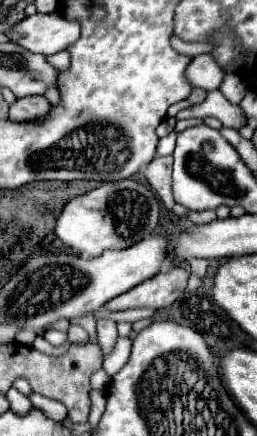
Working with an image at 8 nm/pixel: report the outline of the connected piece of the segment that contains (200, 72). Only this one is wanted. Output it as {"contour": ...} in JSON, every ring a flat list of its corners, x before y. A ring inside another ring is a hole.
{"contour":[[209,54,195,56,189,62,185,72,187,72,187,82,191,82,193,88,203,88,207,92,219,88,221,80,223,80,221,68,213,62,213,58]]}

